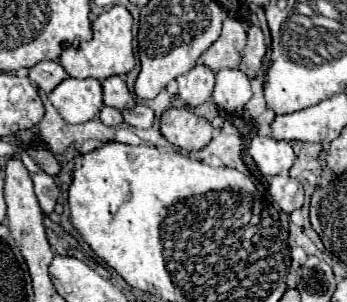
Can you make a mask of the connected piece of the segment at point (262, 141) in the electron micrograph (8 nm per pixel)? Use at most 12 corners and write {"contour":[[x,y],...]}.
{"contour":[[254,136],[248,154],[264,176],[290,170],[290,142]]}

